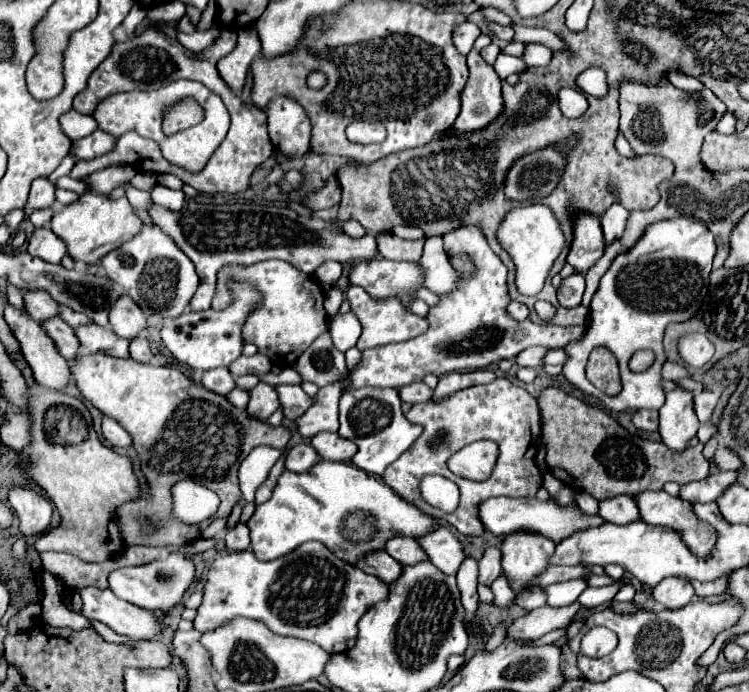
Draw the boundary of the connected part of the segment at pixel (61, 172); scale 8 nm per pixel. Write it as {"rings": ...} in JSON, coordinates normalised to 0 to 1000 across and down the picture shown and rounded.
{"rings":[[[89,223],[89,225],[87,225],[87,231],[81,234],[81,240],[79,240],[68,254],[65,254],[65,263],[68,263],[68,266],[76,266],[76,260],[79,260],[81,254],[92,253],[97,240],[100,240],[97,225],[92,225],[92,223]]]}

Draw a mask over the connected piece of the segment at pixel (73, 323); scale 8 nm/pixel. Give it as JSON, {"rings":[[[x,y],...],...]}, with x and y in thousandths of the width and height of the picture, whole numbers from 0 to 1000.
{"rings":[[[83,439],[79,442],[79,457],[99,475],[103,474],[103,471],[123,467],[123,462],[119,461],[113,454],[100,451]]]}

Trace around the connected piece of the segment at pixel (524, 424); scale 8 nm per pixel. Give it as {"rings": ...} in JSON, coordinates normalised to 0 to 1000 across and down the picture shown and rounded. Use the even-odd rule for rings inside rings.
{"rings":[[[664,546],[648,558],[621,561],[621,566],[610,566],[610,572],[599,572],[599,578],[591,578],[589,584],[578,584],[575,578],[567,584],[554,584],[543,595],[543,607],[549,613],[559,610],[567,621],[546,650],[541,650],[525,671],[519,671],[511,694],[535,720],[554,728],[562,740],[570,740],[578,749],[599,754],[621,775],[642,775],[648,769],[637,746],[637,731],[642,725],[672,714],[698,714],[698,717],[717,714],[725,697],[722,682],[714,671],[714,656],[722,633],[720,587],[717,578],[704,564],[682,555],[677,546]],[[645,633],[661,636],[666,645],[666,662],[658,685],[648,697],[626,697],[621,691],[610,691],[607,685],[602,685],[594,665],[605,653],[615,650],[618,642],[626,642],[626,636],[645,636]],[[570,685],[589,685],[613,702],[615,725],[605,743],[589,740],[562,720],[559,699]]]}

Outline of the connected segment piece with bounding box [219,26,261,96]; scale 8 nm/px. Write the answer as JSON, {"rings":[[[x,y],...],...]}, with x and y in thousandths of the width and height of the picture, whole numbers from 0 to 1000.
{"rings":[[[340,38],[316,43],[316,66],[308,78],[292,87],[292,104],[306,127],[319,139],[332,92],[348,78],[348,58]]]}

